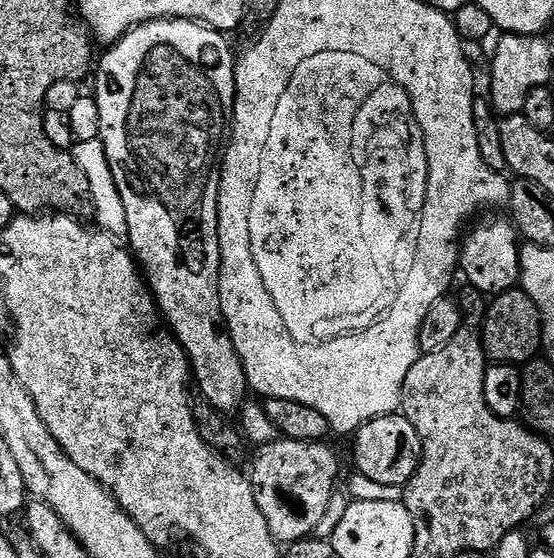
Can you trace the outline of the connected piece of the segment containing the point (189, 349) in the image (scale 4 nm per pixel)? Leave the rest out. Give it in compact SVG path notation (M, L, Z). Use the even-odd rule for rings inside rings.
M155 19L149 23L144 23L141 27L135 27L130 33L122 36L117 43L111 44L107 48L108 51L104 56L99 56L98 66L94 71L94 79L96 75L96 91L94 90L94 98L98 105L98 117L100 118L100 140L104 142L104 152L106 153L106 161L110 161L110 169L114 173L114 185L118 185L118 193L122 193L122 205L126 205L126 221L128 222L127 242L130 244L131 250L134 252L135 258L138 260L139 266L142 268L143 274L146 276L146 282L152 289L153 295L156 297L156 306L160 308L160 314L173 335L182 345L182 349L188 355L188 366L191 374L194 376L194 383L200 386L203 402L211 405L218 413L234 413L241 410L242 401L247 400L250 395L248 378L242 369L242 361L238 357L238 349L234 349L234 341L228 332L228 326L224 324L224 314L222 313L222 305L220 304L220 226L218 225L218 193L220 192L220 168L224 166L224 149L228 142L230 134L230 120L232 118L232 110L235 105L235 71L237 56L232 55L232 47L227 43L225 36L219 31L215 31L212 27L205 27L203 23L194 23L190 19Z

